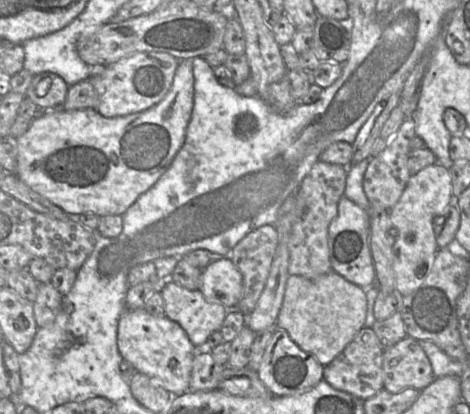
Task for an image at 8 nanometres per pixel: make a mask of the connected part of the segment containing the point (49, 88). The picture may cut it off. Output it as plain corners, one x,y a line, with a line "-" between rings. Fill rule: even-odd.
43,72
32,76
25,97
41,111
55,110
63,106
68,88
68,84
60,76

